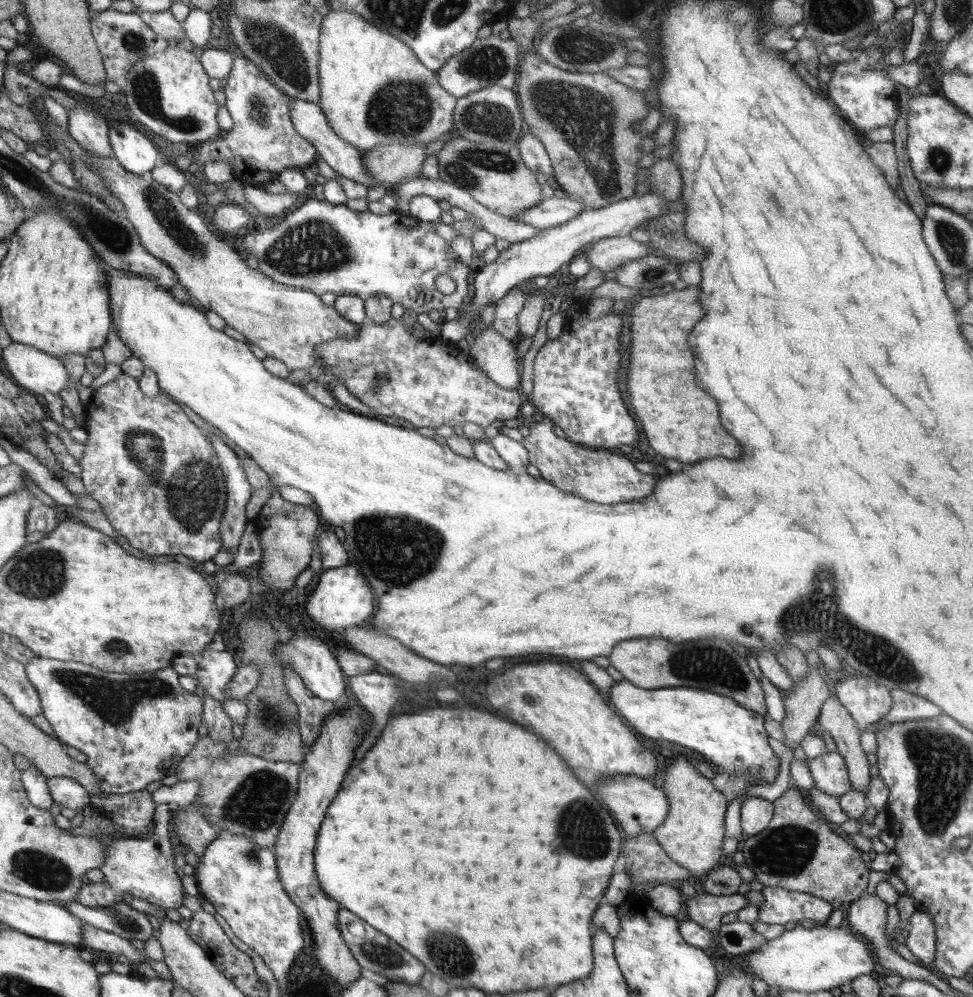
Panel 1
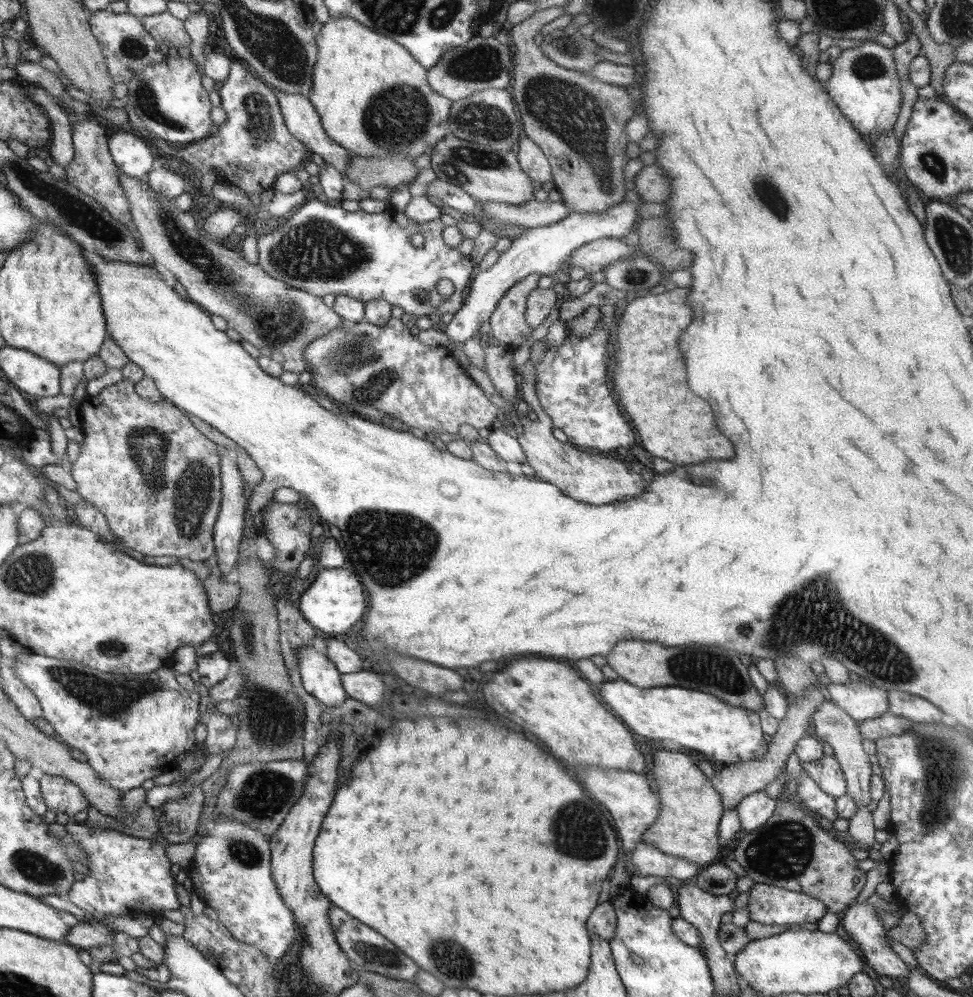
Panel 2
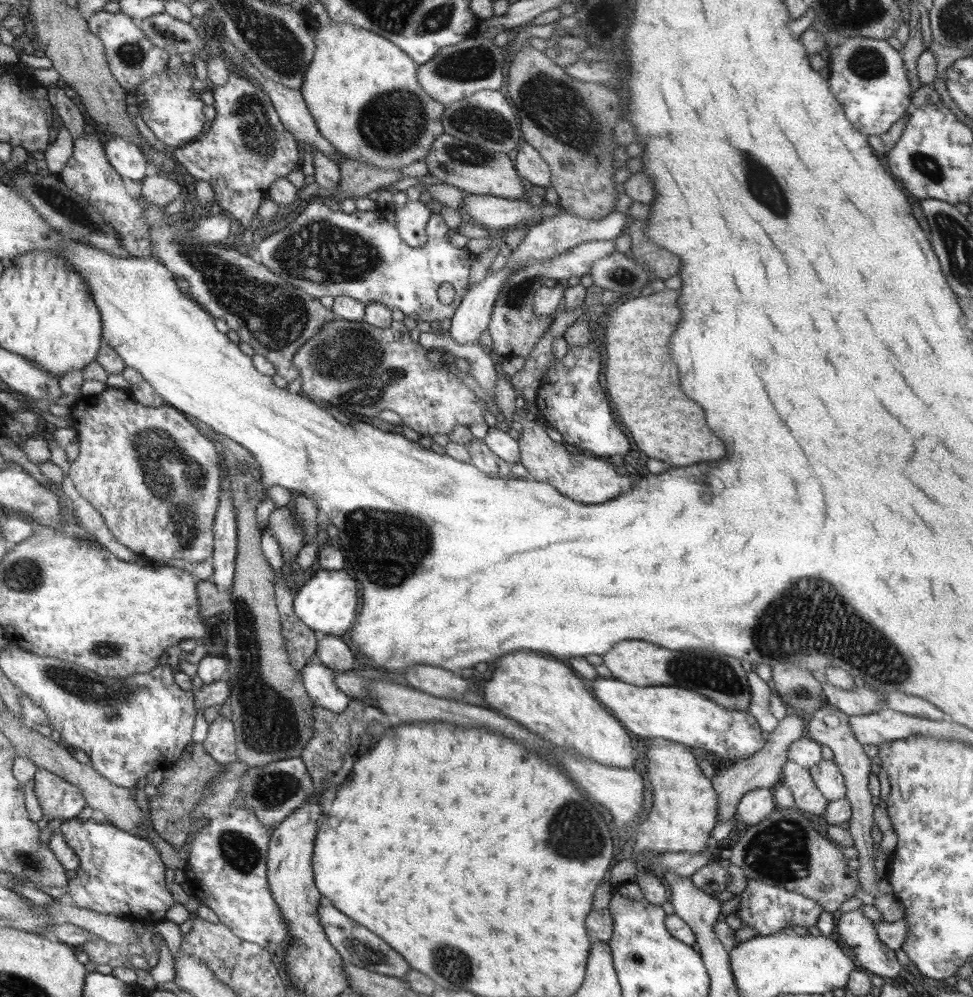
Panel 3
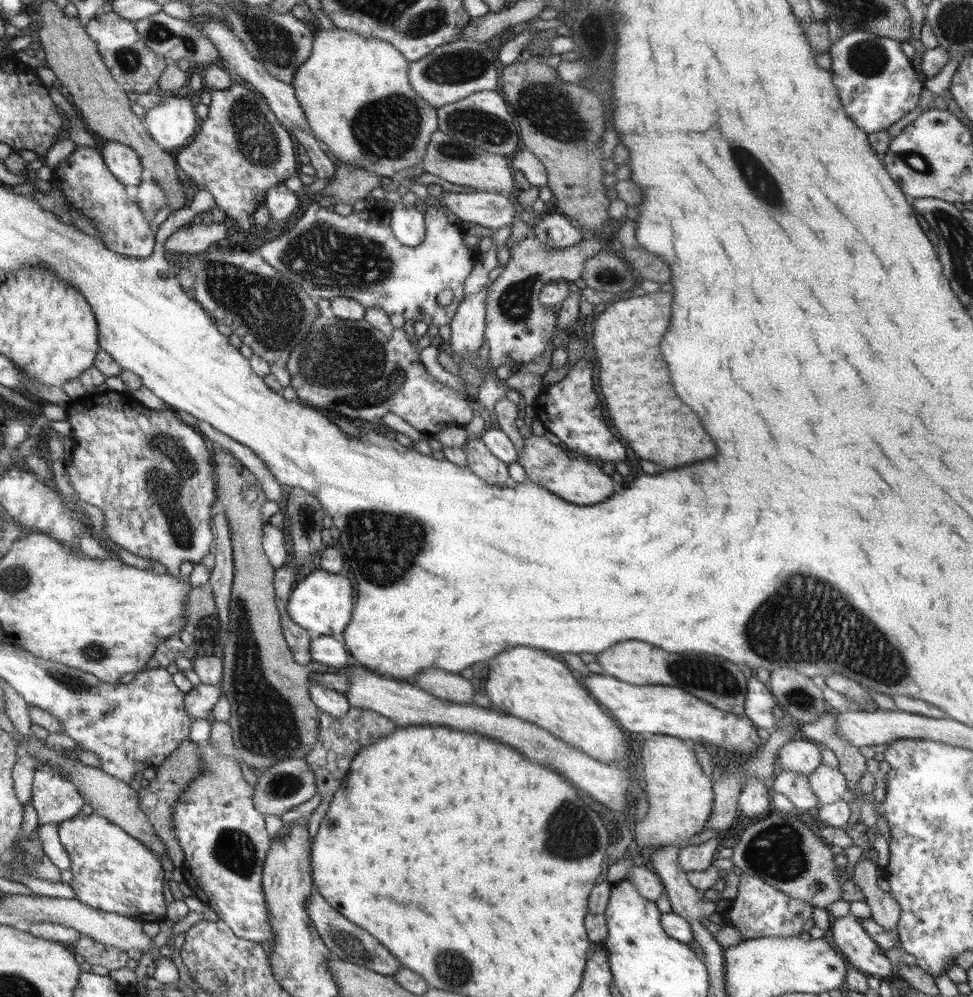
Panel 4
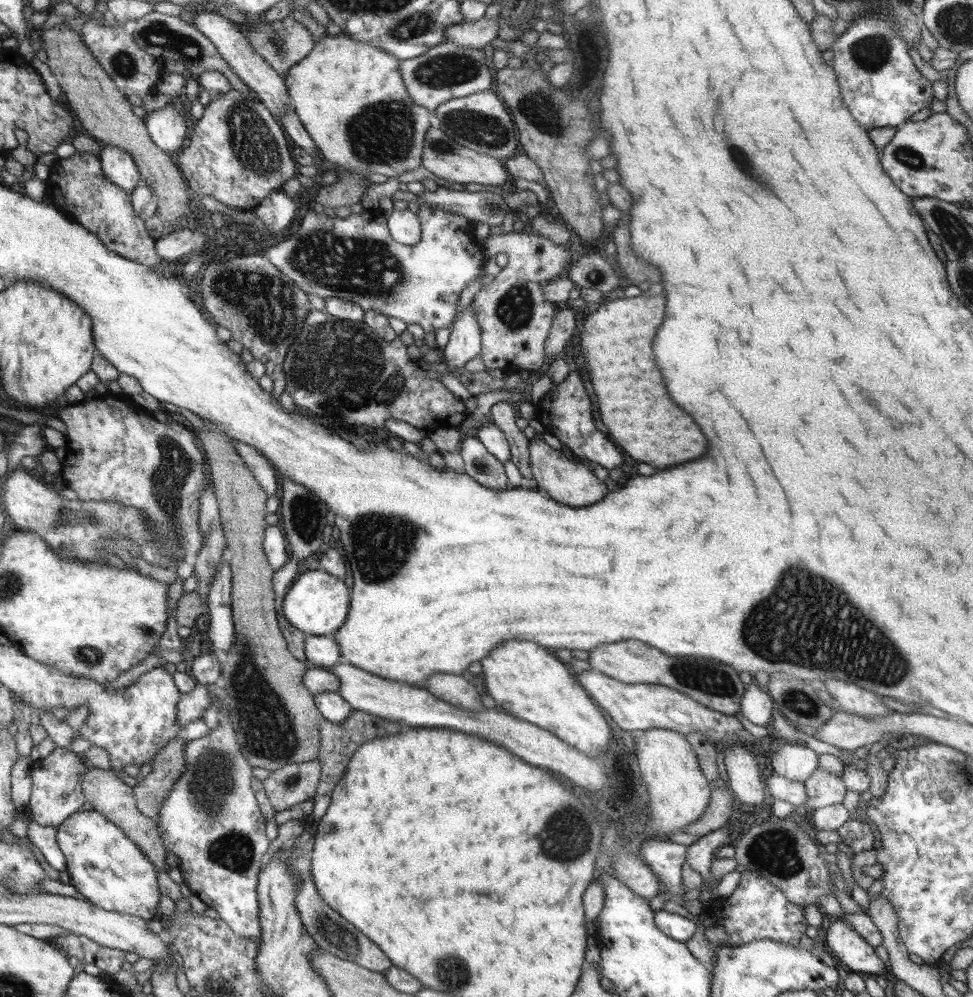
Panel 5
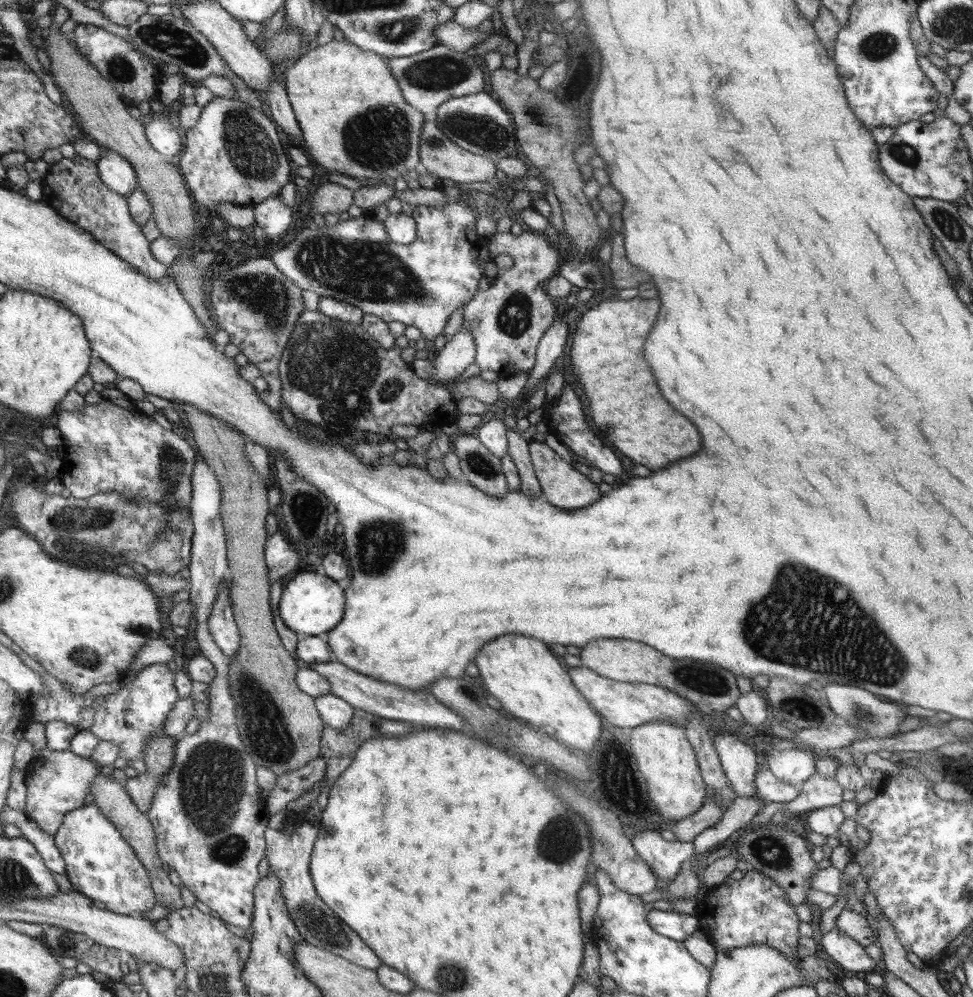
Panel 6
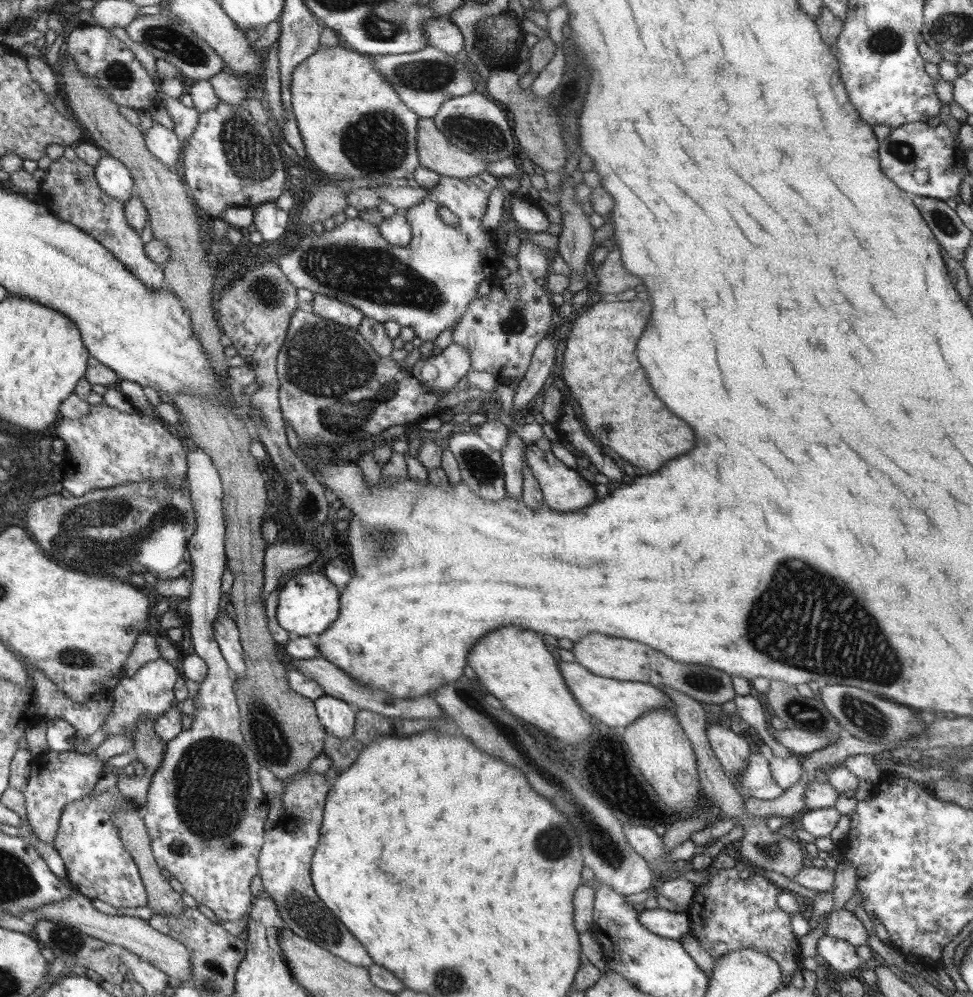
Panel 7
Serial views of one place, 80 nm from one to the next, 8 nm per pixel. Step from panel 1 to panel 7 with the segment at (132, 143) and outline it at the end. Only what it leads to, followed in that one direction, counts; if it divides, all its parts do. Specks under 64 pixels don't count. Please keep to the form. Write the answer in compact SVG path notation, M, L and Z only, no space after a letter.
M104 154L95 169L100 187L114 200L121 200L125 204L136 194L133 174L120 160Z

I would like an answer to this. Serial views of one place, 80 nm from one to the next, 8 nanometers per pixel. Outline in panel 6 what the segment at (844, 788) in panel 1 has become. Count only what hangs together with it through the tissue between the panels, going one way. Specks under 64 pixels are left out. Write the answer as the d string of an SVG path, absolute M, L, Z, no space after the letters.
M815 772L806 782L799 786L799 793L788 804L784 804L784 812L792 817L806 810L815 811L822 807L839 805L843 788L834 777L822 777Z

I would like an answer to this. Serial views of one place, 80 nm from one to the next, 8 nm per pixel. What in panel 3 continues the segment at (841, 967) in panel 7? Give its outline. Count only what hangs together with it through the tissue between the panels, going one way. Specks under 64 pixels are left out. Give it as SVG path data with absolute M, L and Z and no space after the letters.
M860 909L842 913L840 918L838 918L838 922L836 922L836 932L840 936L838 941L852 955L857 968L871 975L877 974L887 981L898 976L898 974L901 976L907 974L908 969L900 965L898 959L896 959L895 951L890 950L885 944L882 944L875 931L874 923Z

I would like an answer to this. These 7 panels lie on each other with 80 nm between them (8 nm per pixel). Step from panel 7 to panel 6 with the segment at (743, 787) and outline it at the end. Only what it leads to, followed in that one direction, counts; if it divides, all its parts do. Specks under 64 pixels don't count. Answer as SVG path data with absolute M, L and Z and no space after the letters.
M766 764L757 768L754 777L757 796L768 803L788 804L799 793L799 786L786 784L773 775Z

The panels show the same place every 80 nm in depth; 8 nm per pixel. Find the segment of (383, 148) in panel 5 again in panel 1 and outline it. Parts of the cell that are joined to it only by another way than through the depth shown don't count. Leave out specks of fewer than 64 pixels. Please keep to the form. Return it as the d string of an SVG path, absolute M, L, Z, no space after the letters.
M330 10L322 18L317 65L321 91L317 106L333 126L334 133L364 154L384 144L428 144L448 133L455 123L453 113L458 99L438 84L435 71L426 68L405 41L370 24L356 12Z

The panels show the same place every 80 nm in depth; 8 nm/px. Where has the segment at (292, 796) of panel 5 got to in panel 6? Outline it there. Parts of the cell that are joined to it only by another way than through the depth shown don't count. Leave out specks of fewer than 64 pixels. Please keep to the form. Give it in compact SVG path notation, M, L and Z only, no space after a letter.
M322 756L305 764L298 770L291 770L277 776L276 786L267 796L267 808L271 814L286 810L288 802L309 792L319 780L323 780L327 774L327 764Z

